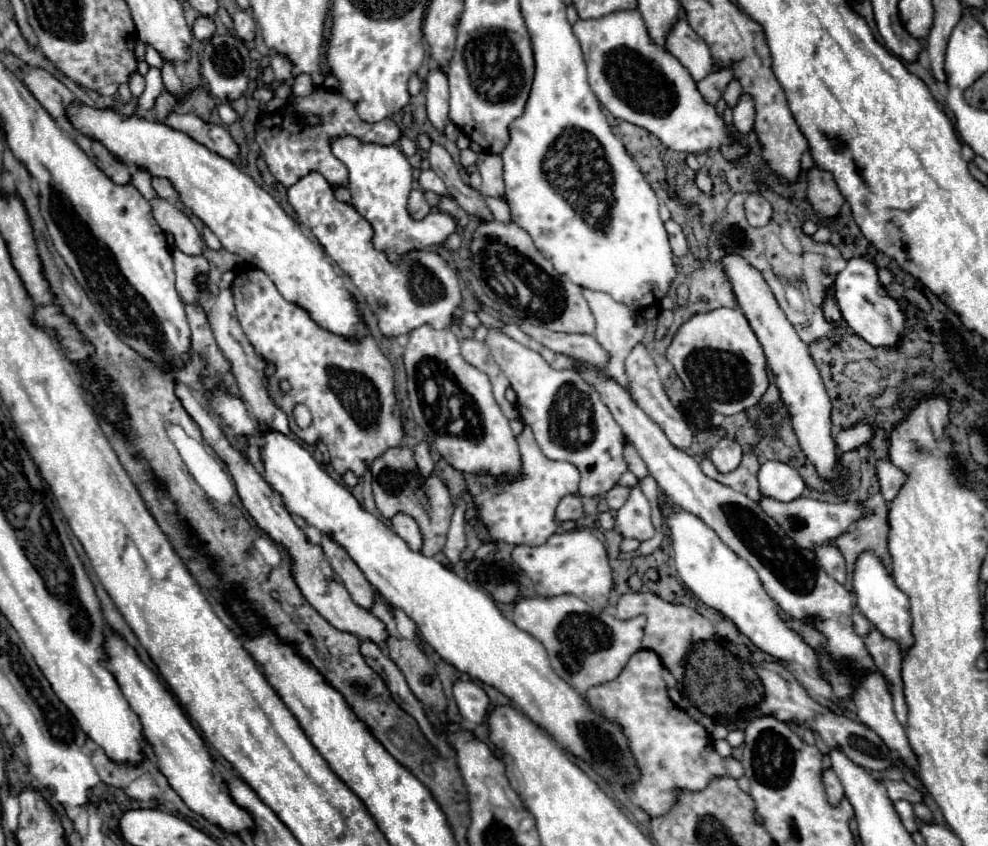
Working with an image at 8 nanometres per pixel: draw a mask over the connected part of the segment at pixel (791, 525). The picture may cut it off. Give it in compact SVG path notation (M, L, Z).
M762 495L760 497L760 507L762 511L772 517L780 529L800 547L800 549L816 549L820 545L826 545L830 543L832 539L840 537L842 533L848 531L850 523L864 517L866 511L860 503L850 503L850 501L844 501L844 503L838 503L838 505L832 505L832 503L824 503L824 501L816 501L816 499L808 499L808 497L798 497L790 503L782 503L782 501L776 501L772 497L766 497Z

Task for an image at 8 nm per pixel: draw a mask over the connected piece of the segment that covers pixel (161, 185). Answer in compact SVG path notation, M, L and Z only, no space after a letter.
M154 177L152 179L152 187L154 187L154 191L158 193L158 197L162 197L162 199L166 199L166 201L170 201L170 203L176 203L180 197L178 197L178 191L172 187L172 183L168 181L168 179L164 179L164 177Z

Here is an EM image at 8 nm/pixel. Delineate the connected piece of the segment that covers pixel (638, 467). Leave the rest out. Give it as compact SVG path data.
M628 441L626 447L624 447L624 459L626 459L626 463L628 463L628 469L630 469L638 479L642 479L642 477L648 475L648 469L646 469L644 459L638 455L638 451L634 449L634 445L632 445L630 441Z

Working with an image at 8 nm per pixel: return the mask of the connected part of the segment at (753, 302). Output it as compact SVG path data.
M726 253L720 259L720 263L722 263L726 279L732 285L738 307L744 311L752 331L756 333L760 345L764 347L768 367L774 373L776 387L780 391L780 401L790 415L792 429L798 437L802 453L816 467L818 477L822 477L824 481L832 485L838 485L846 477L846 467L840 461L840 453L832 437L832 419L830 419L832 403L824 387L824 381L814 365L814 359L808 353L806 343L802 343L802 339L796 335L792 323L786 319L784 311L780 309L772 289L768 287L768 283L764 281L762 273L756 267L752 267L744 257L736 253Z

